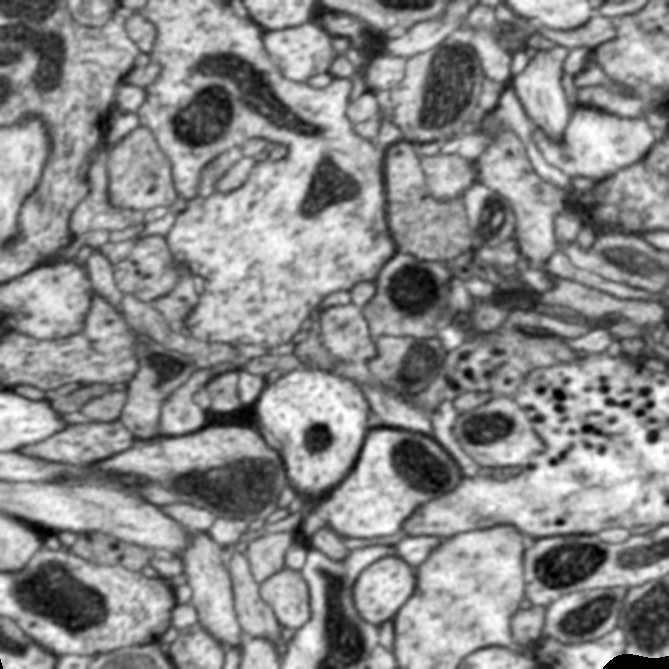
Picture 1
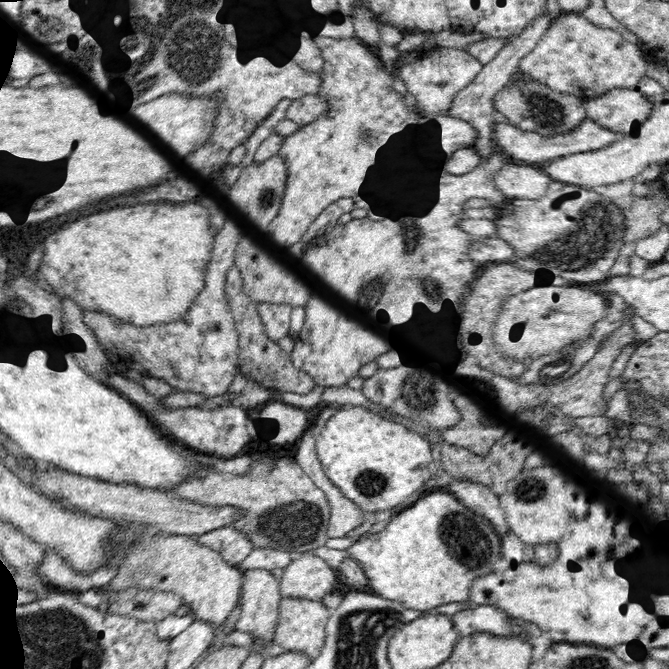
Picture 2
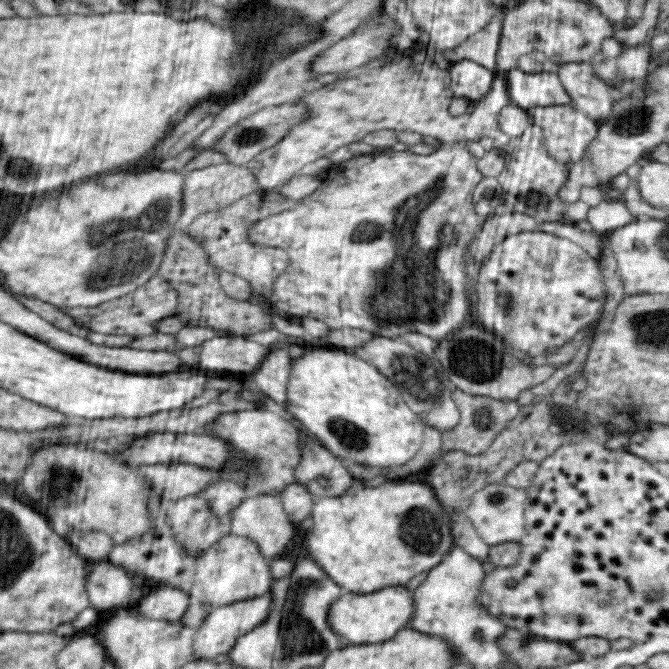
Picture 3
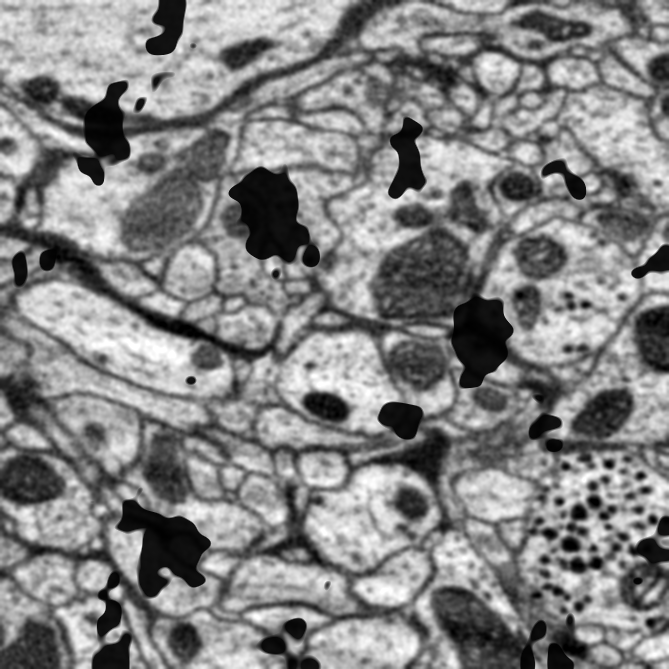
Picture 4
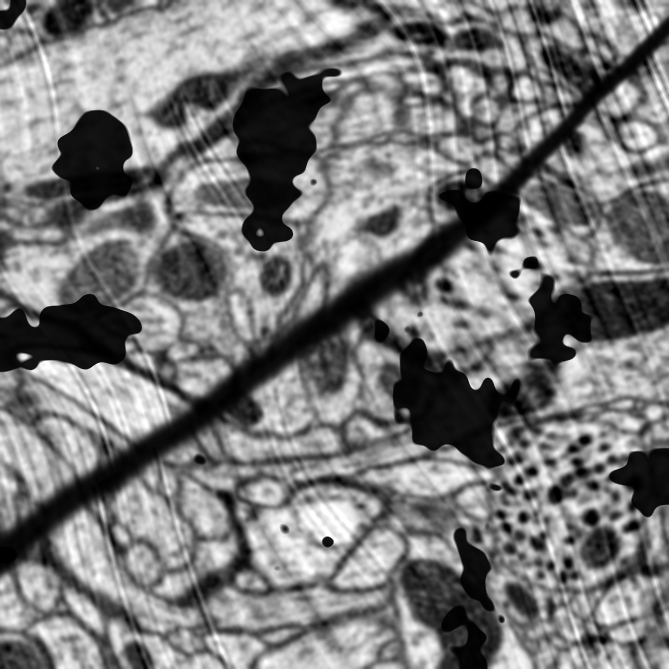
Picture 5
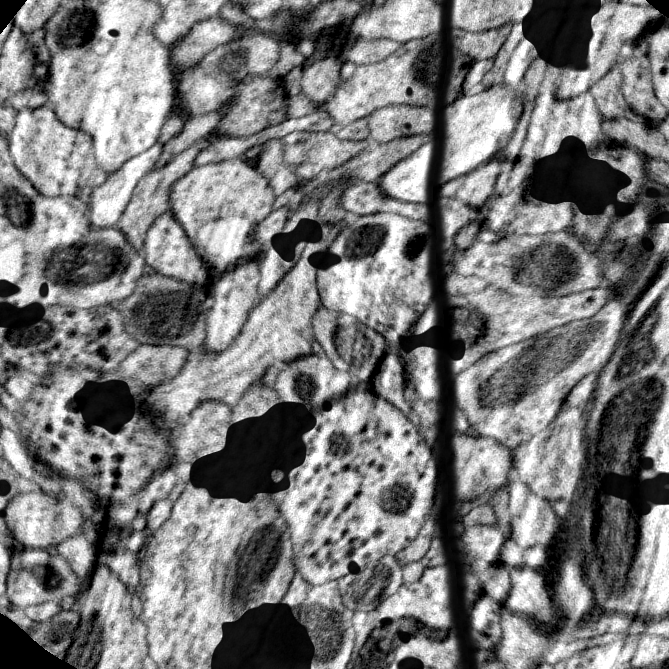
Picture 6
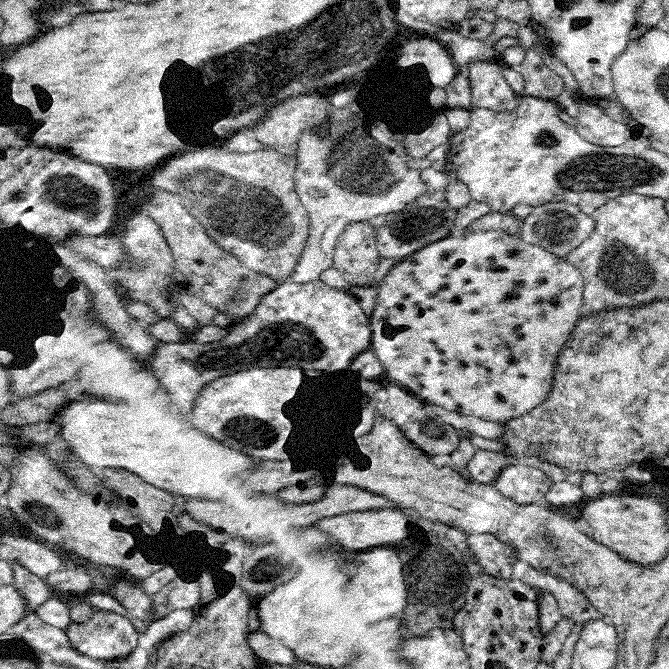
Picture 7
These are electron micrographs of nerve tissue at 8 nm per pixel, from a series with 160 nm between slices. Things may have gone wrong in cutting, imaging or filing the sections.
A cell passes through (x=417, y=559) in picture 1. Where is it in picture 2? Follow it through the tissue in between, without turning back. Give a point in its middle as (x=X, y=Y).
(x=488, y=620)

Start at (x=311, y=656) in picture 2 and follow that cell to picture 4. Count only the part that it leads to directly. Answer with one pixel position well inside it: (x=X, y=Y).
(x=224, y=526)

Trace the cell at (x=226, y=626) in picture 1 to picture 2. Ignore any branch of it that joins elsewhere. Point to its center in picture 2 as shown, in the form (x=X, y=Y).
(x=216, y=590)

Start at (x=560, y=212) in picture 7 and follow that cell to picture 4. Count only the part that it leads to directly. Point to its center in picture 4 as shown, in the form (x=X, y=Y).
(x=626, y=228)

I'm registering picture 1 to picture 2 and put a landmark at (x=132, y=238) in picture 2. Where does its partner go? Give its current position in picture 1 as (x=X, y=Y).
(x=40, y=291)

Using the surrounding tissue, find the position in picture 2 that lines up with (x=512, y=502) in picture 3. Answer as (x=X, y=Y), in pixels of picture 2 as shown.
(x=548, y=490)

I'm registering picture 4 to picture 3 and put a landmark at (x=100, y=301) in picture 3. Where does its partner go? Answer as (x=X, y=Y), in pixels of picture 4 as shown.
(x=145, y=246)

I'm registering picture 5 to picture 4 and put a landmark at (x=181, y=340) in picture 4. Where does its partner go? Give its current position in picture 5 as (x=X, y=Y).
(x=148, y=389)

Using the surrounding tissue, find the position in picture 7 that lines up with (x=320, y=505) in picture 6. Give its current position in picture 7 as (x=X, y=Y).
(x=510, y=340)

